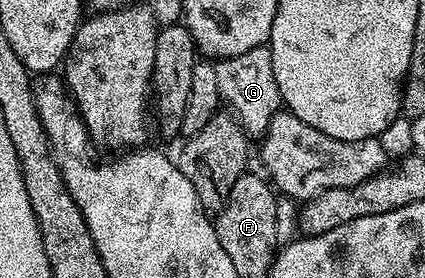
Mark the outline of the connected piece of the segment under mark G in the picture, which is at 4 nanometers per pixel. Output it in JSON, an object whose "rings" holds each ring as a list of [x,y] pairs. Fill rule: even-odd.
{"rings":[[[269,46],[257,47],[231,59],[217,60],[214,68],[223,104],[229,108],[247,136],[264,136],[272,117],[280,110],[280,89],[276,85],[276,73],[272,73]]]}

